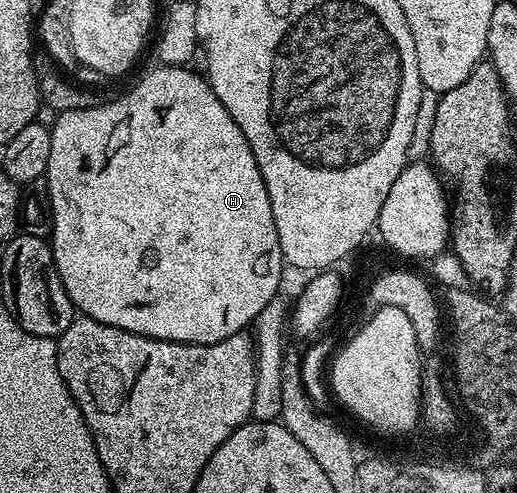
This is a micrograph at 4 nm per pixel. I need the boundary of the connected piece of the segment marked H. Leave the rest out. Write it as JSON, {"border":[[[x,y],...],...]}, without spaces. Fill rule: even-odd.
{"border":[[[155,65],[128,95],[112,103],[110,100],[89,109],[60,111],[57,125],[50,128],[52,145],[45,174],[51,198],[49,242],[61,285],[65,285],[72,308],[80,316],[150,339],[209,345],[225,341],[225,337],[233,337],[252,326],[261,309],[280,294],[285,264],[277,241],[277,225],[273,225],[273,205],[269,205],[265,181],[253,157],[253,149],[249,149],[249,141],[245,141],[245,133],[237,129],[237,121],[229,117],[206,78],[187,70],[191,69],[183,65]]]}

